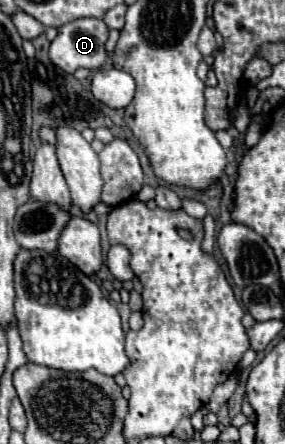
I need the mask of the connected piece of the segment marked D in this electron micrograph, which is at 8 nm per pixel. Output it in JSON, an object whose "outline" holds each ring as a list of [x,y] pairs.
{"outline":[[[77,19],[63,27],[49,47],[51,61],[65,73],[75,73],[77,69],[99,69],[105,59],[105,41],[109,29],[101,19]]]}

